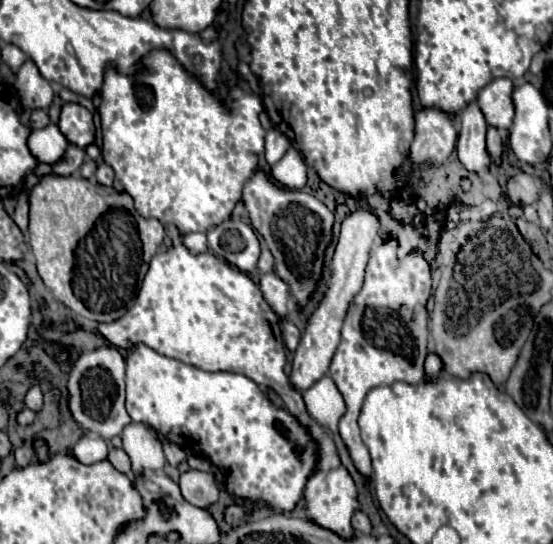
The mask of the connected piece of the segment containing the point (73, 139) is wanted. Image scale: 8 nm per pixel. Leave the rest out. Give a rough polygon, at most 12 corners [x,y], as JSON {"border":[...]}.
{"border":[[79,104],[61,108],[59,128],[71,144],[95,142],[93,114]]}

